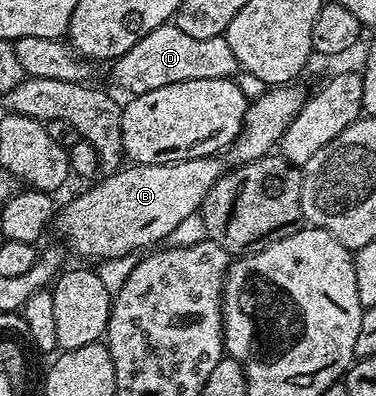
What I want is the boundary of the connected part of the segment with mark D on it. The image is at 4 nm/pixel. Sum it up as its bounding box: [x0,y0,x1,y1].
[110,23,239,96]

